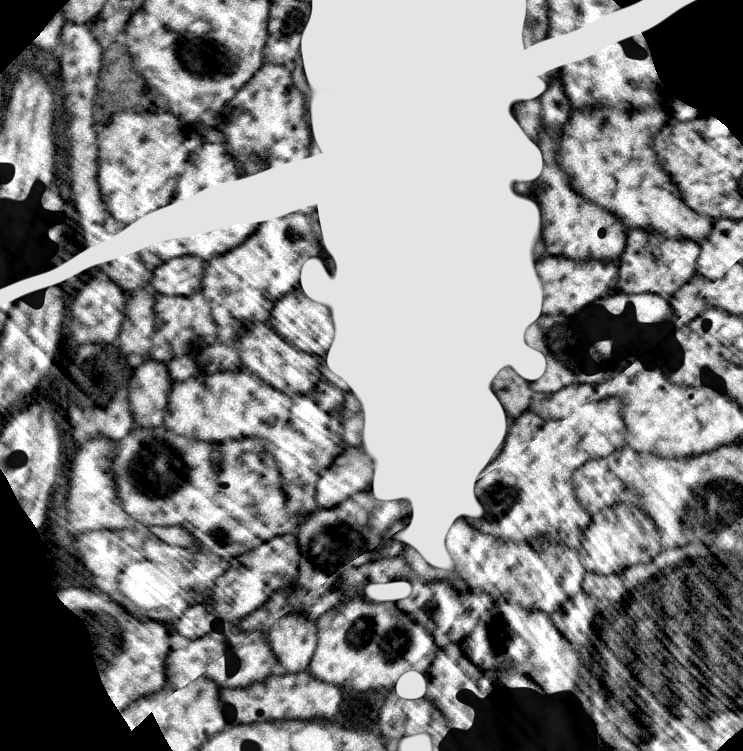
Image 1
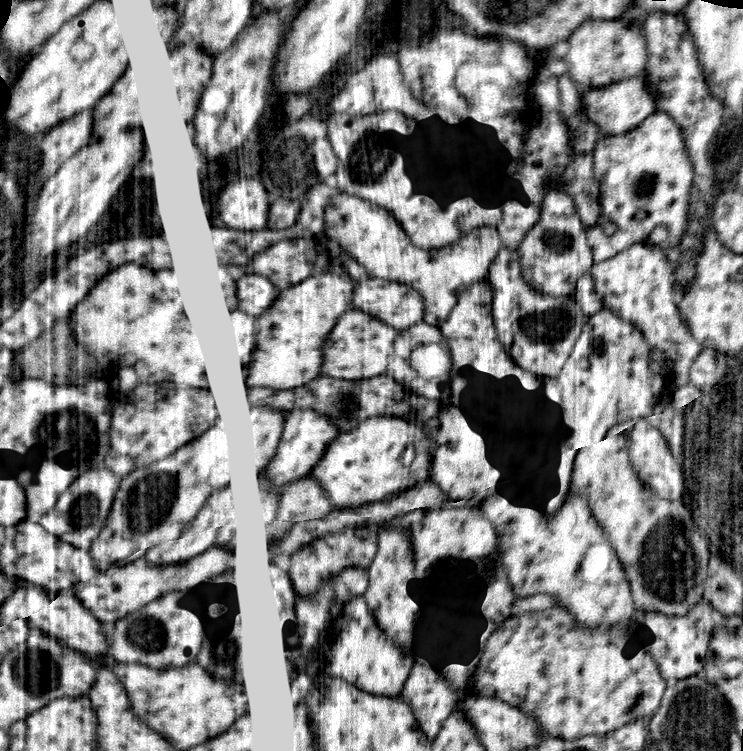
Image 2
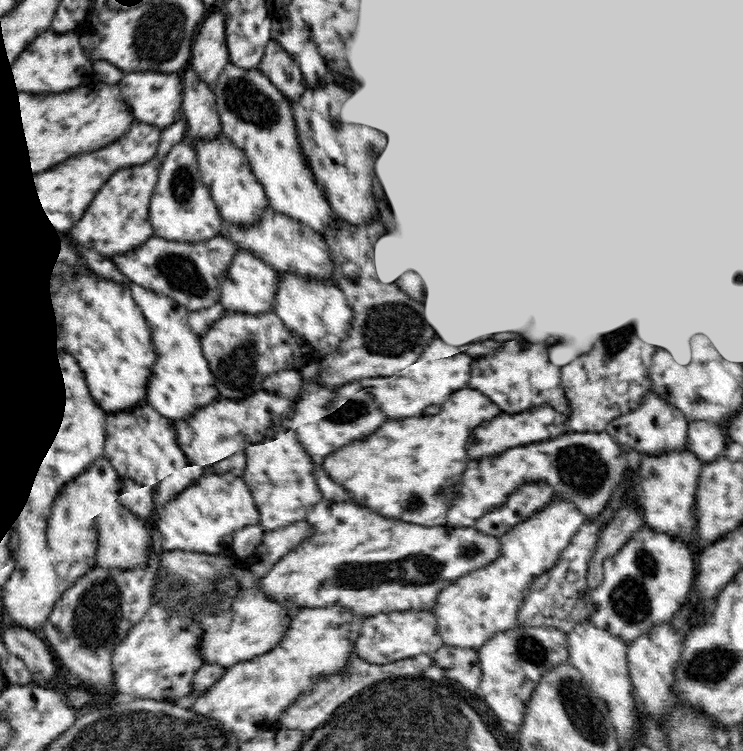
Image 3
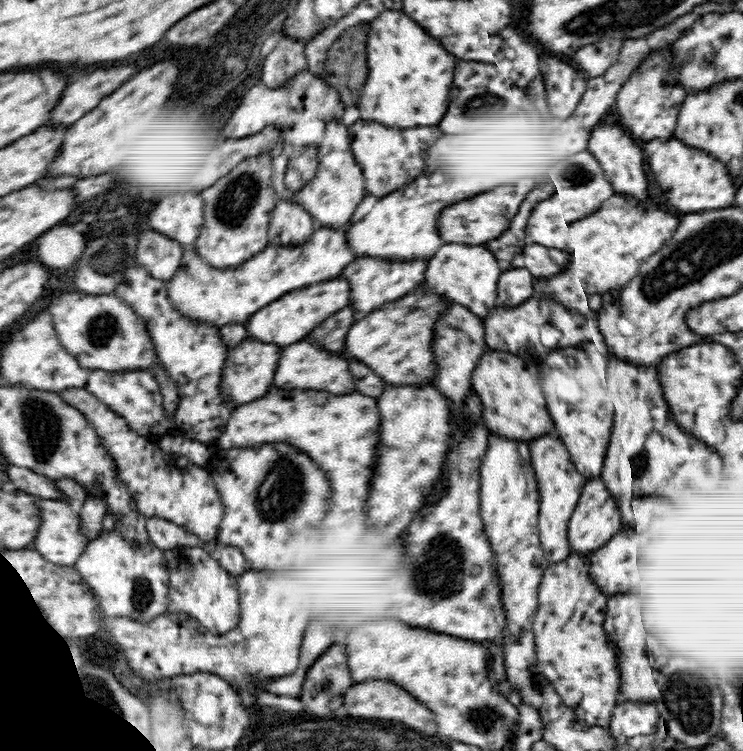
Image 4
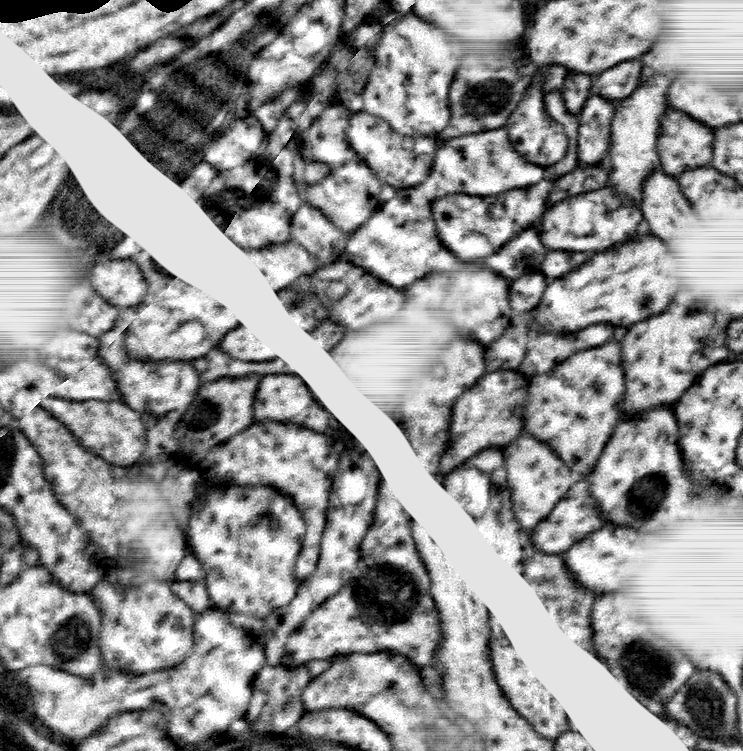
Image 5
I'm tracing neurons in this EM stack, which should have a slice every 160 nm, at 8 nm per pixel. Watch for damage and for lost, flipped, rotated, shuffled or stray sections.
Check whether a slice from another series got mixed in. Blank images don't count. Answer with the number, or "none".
none

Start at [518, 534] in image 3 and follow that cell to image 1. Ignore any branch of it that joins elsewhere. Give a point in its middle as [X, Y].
[545, 571]

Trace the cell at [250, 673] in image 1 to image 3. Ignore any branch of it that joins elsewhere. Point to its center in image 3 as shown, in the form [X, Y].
[720, 498]

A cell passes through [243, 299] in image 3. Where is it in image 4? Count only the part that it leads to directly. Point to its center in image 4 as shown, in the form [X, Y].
[467, 274]

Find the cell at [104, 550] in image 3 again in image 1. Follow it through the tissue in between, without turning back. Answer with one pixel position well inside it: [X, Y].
[731, 284]

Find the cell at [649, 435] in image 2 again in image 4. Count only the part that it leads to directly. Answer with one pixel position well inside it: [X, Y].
[375, 700]

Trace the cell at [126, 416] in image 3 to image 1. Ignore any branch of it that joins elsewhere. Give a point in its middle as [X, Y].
[653, 262]

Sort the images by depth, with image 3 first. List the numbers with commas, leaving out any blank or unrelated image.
3, 1, 2, 4, 5

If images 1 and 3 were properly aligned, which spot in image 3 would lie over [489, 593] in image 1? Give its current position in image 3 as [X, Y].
[534, 618]

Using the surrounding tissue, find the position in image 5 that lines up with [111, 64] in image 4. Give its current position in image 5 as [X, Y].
[84, 61]

